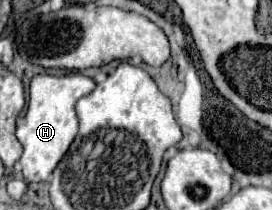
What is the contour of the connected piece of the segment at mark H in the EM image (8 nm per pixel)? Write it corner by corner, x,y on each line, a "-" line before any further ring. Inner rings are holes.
70,73
62,77
36,75
32,79
26,121
16,129
16,137
24,147
24,153
20,157
20,169
28,183
50,179
58,161
66,155
70,143
74,141
78,133
78,117
76,117
74,105
80,97
88,95
94,87
96,83
82,73

